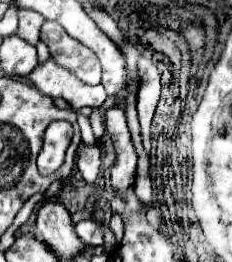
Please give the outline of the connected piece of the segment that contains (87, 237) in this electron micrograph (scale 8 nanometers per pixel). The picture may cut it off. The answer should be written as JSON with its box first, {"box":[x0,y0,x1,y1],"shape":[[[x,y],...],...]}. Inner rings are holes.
{"box":[76,218,104,246],"shape":[[[86,218],[86,220],[80,220],[76,224],[76,234],[90,246],[100,246],[104,244],[104,234],[102,234],[102,226],[100,222],[92,220],[92,218]]]}

